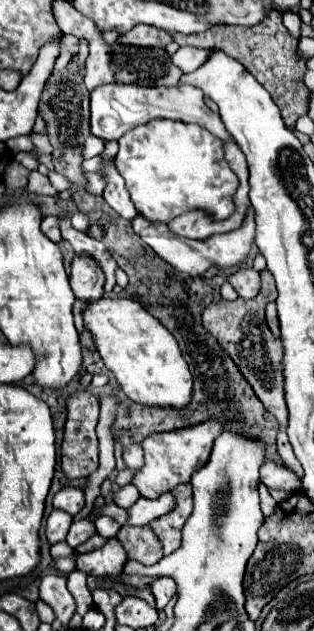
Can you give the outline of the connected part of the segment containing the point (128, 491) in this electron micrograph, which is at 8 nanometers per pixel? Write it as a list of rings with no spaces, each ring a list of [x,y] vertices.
[[[126,484],[124,488],[120,488],[114,496],[114,502],[122,508],[130,508],[140,498],[138,490],[132,484]]]

